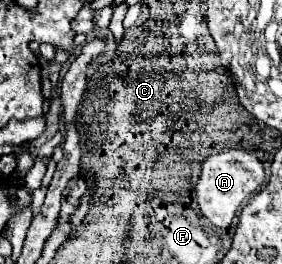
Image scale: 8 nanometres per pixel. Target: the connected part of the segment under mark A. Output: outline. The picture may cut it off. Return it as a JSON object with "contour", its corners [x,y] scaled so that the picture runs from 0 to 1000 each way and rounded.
{"contour":[[[780,568],[716,614],[709,682],[695,697],[695,742],[709,758],[716,811],[773,864],[809,864],[844,803],[936,697],[936,629],[879,568]]]}

